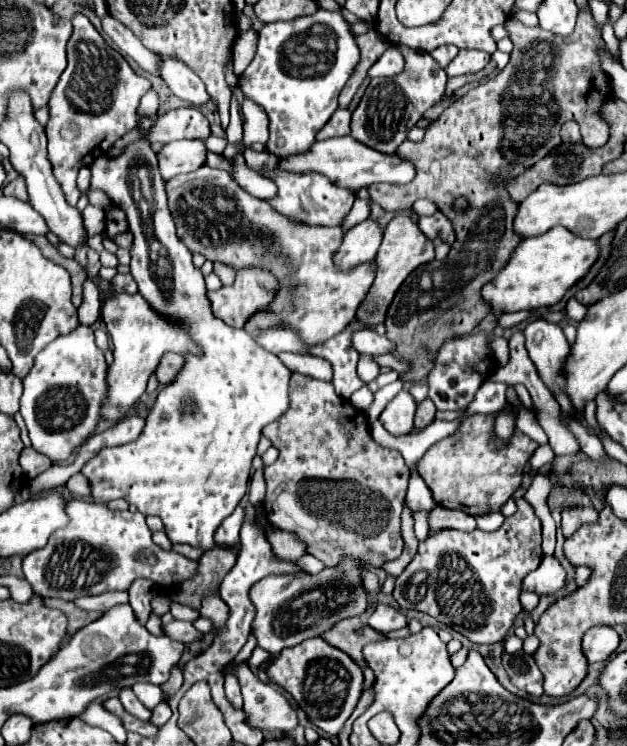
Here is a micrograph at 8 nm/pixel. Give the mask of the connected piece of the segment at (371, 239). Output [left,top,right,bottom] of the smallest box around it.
[335,220,383,268]

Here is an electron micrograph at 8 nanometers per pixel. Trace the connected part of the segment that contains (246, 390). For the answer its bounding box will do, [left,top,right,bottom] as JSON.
[81,142,293,550]

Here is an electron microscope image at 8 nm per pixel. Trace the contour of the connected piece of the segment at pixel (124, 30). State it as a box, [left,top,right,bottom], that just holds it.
[101,16,159,76]

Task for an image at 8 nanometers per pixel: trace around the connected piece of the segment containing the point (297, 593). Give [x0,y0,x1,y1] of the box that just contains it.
[249,556,369,656]

